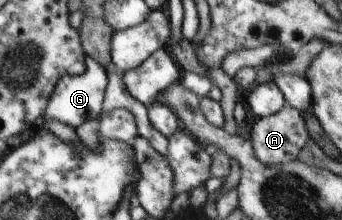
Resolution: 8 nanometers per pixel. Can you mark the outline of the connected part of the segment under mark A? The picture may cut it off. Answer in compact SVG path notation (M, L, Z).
M286 102L280 111L256 121L250 140L264 165L277 166L298 160L309 135L302 113Z

